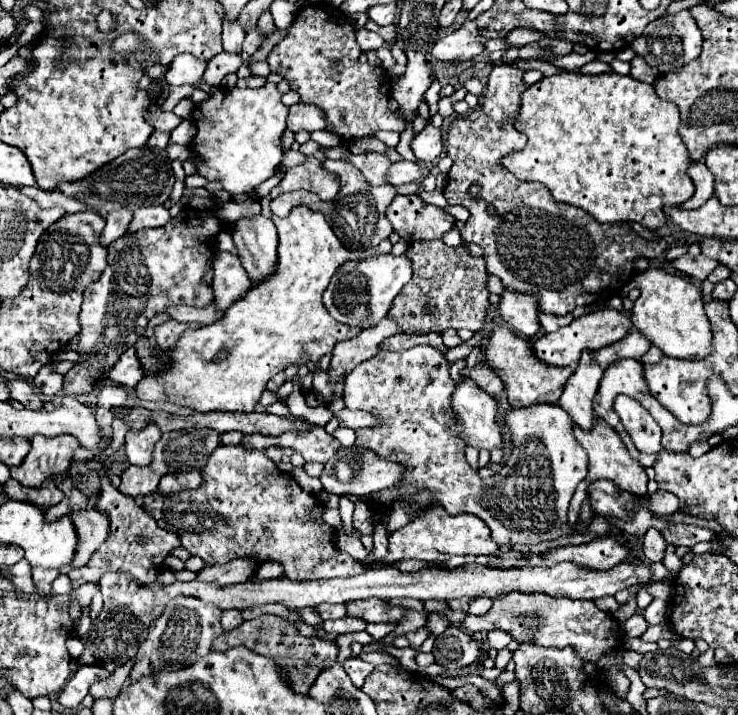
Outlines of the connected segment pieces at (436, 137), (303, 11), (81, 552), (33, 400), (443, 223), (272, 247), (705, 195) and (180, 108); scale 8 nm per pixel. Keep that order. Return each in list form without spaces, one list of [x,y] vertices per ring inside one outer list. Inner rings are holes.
[[[428,123],[424,127],[424,131],[420,131],[414,141],[412,141],[412,151],[414,155],[418,157],[418,161],[422,163],[430,163],[430,161],[436,161],[440,157],[444,149],[444,143],[442,143],[442,129],[434,127],[432,123]]]
[[[308,3],[308,5],[300,7],[298,15],[294,17],[290,27],[286,29],[286,37],[270,51],[266,61],[268,61],[272,73],[280,73],[290,83],[290,89],[300,95],[300,101],[316,105],[324,111],[326,123],[328,123],[326,129],[340,135],[340,139],[344,139],[344,141],[360,139],[360,137],[372,135],[378,129],[402,133],[406,127],[404,119],[398,117],[398,113],[390,113],[386,107],[388,97],[390,97],[388,73],[382,67],[360,65],[358,63],[360,53],[362,53],[362,49],[356,43],[354,25],[350,19],[346,19],[346,15],[340,9],[328,7],[328,3]],[[332,61],[340,61],[340,67],[332,69],[330,67]]]
[[[84,509],[84,511],[74,511],[72,521],[78,531],[78,549],[76,549],[76,557],[72,561],[72,567],[80,567],[106,541],[108,515],[104,515],[98,509]]]
[[[12,379],[12,381],[6,381],[6,387],[10,389],[10,397],[20,401],[26,409],[40,409],[42,407],[42,399],[40,399],[40,395],[36,395],[36,389],[30,385],[30,381]]]
[[[396,195],[396,199],[386,209],[394,231],[406,239],[414,241],[434,241],[442,239],[450,231],[456,219],[436,205],[420,201],[416,195]]]
[[[262,213],[242,217],[234,223],[232,239],[238,247],[242,267],[252,281],[266,279],[276,267],[276,225]]]
[[[704,161],[692,163],[687,173],[693,179],[696,189],[694,195],[686,203],[682,203],[680,207],[684,207],[684,209],[698,209],[700,205],[706,203],[706,199],[710,199],[714,195],[714,175],[704,165]]]
[[[183,98],[178,105],[175,106],[173,112],[183,120],[186,120],[191,117],[194,107],[195,104],[190,98]]]

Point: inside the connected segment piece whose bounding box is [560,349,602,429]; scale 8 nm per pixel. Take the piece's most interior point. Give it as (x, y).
(579, 391)

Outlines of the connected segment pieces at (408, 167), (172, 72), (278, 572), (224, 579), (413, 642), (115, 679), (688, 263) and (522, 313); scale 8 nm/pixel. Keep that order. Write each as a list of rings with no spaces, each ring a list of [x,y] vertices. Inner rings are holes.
[[[398,161],[392,163],[392,167],[388,169],[388,183],[392,185],[402,185],[402,183],[420,183],[426,175],[438,175],[440,170],[437,166],[426,167],[420,163],[412,163],[412,161]]]
[[[182,53],[182,55],[174,57],[170,69],[166,71],[166,81],[170,85],[184,85],[184,83],[196,85],[200,81],[204,69],[206,69],[206,61],[198,61],[196,57]]]
[[[266,562],[259,566],[257,573],[250,581],[262,581],[264,579],[280,578],[283,576],[283,567],[279,563]]]
[[[234,559],[232,563],[226,565],[216,565],[216,567],[204,567],[196,573],[196,581],[204,583],[216,583],[218,587],[230,587],[236,583],[246,583],[256,573],[256,563],[248,559]]]
[[[426,627],[418,629],[416,633],[406,633],[406,637],[408,637],[408,641],[410,641],[410,647],[412,647],[412,649],[418,649],[418,647],[428,639],[428,635],[430,635],[430,631],[426,631]]]
[[[130,659],[130,661],[124,663],[124,665],[120,665],[118,669],[114,669],[114,673],[108,675],[106,679],[94,683],[94,685],[90,687],[90,695],[92,695],[94,699],[100,699],[100,697],[114,699],[114,697],[122,691],[124,683],[126,683],[126,679],[128,679],[128,675],[130,675],[132,665],[134,665],[134,659]]]
[[[686,253],[686,255],[682,255],[682,257],[678,257],[678,259],[674,261],[674,269],[682,271],[682,273],[688,275],[688,277],[700,279],[700,281],[704,281],[716,267],[718,267],[718,263],[716,263],[714,259],[708,259],[708,257],[704,257],[704,255],[692,257],[690,253]]]
[[[504,291],[500,295],[498,311],[502,319],[524,337],[532,337],[538,331],[538,301],[534,295],[524,295],[518,291]]]

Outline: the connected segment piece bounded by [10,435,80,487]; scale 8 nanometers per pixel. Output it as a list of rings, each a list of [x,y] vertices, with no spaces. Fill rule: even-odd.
[[[44,435],[32,437],[30,453],[24,457],[20,467],[10,467],[12,479],[26,487],[40,487],[42,481],[50,479],[54,473],[64,475],[72,461],[72,451],[78,447],[74,435],[60,435],[56,439],[44,439]]]

